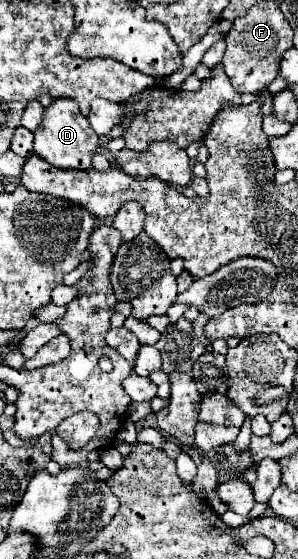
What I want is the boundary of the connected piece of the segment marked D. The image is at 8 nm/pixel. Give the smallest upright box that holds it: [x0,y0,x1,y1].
[34,97,98,169]

